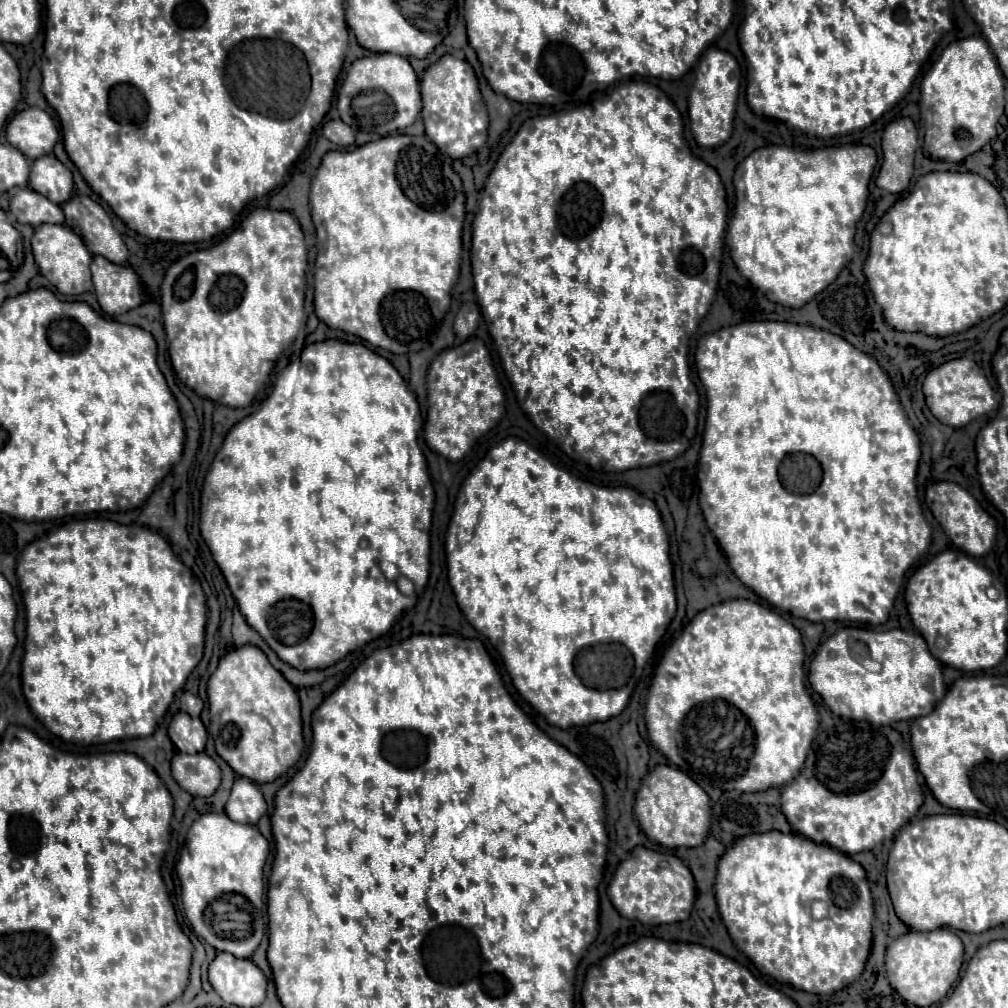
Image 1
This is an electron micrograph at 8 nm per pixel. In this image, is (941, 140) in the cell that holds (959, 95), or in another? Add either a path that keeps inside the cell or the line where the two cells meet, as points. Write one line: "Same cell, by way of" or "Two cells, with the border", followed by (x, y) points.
Same cell, by way of (948, 105)

